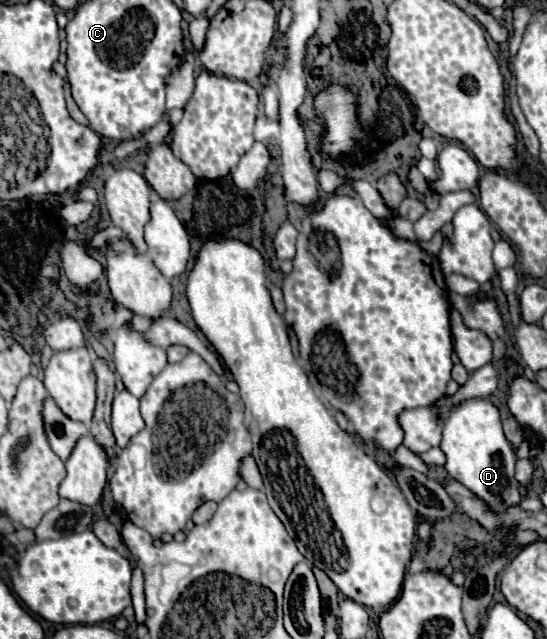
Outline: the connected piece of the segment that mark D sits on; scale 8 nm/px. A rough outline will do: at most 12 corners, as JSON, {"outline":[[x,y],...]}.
{"outline":[[488,399],[444,423],[446,473],[488,509],[520,507],[516,455]]}

